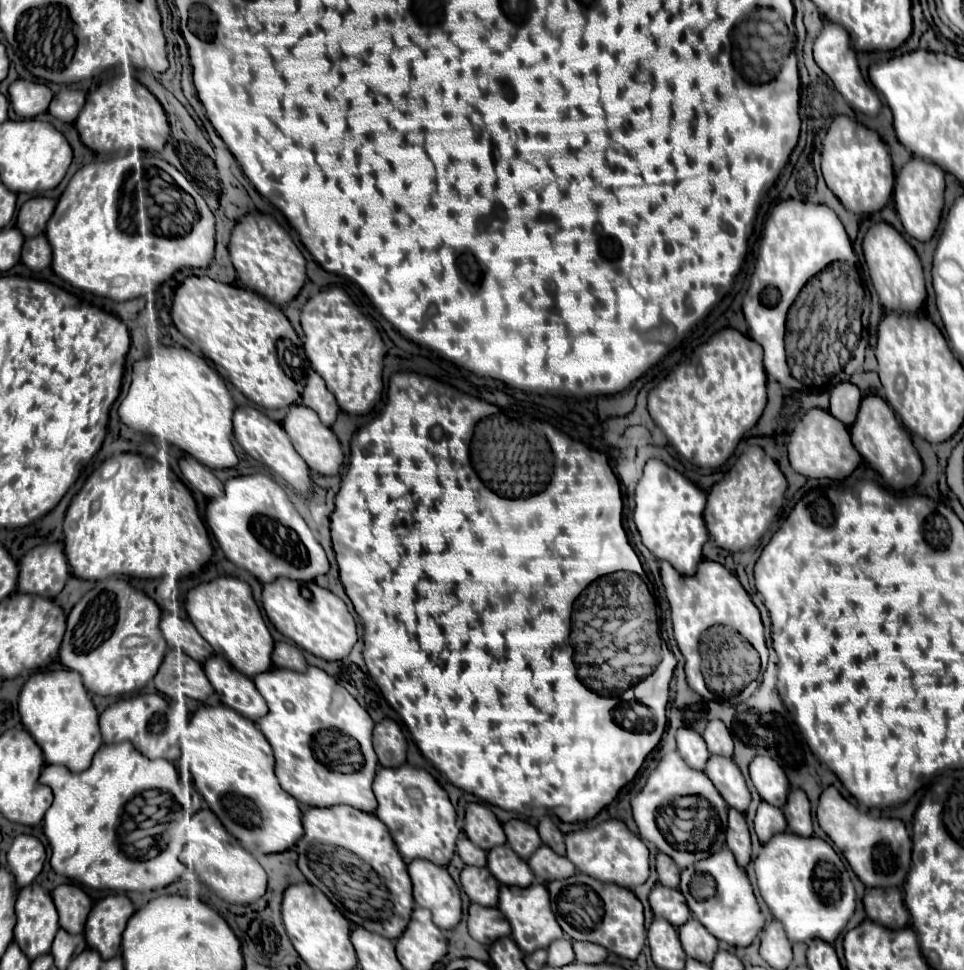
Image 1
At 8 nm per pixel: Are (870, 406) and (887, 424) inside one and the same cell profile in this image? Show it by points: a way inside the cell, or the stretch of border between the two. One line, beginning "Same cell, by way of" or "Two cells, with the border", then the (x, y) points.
Same cell, by way of (883, 411)

